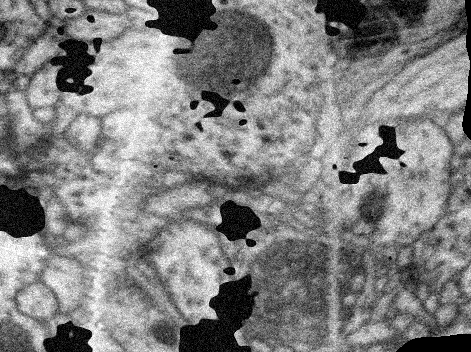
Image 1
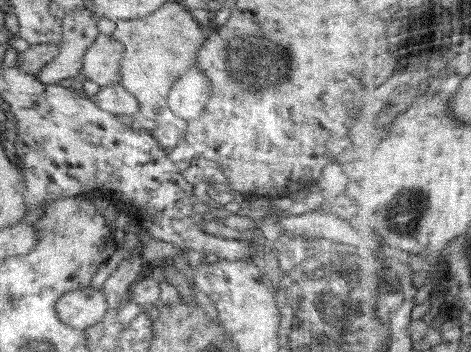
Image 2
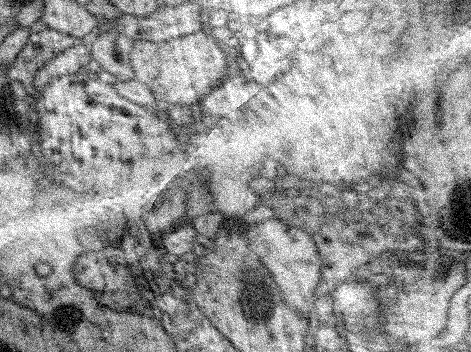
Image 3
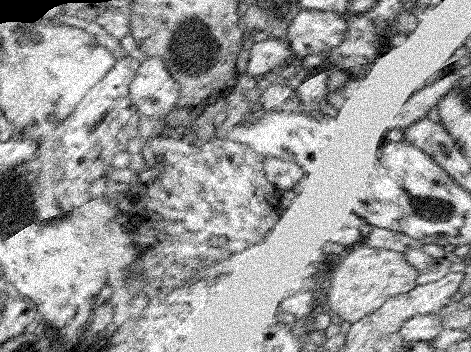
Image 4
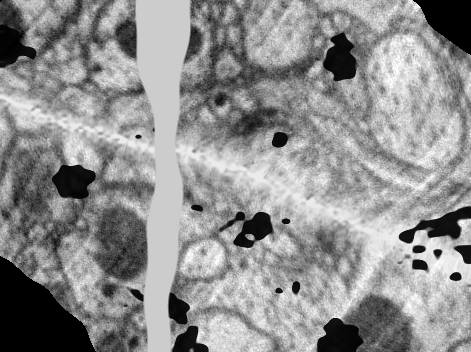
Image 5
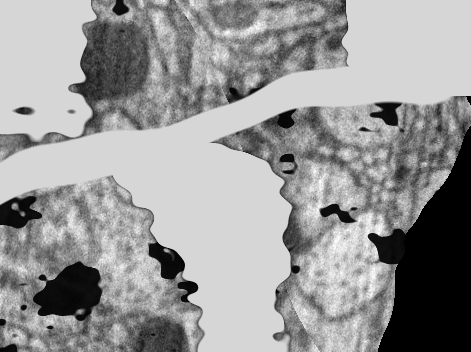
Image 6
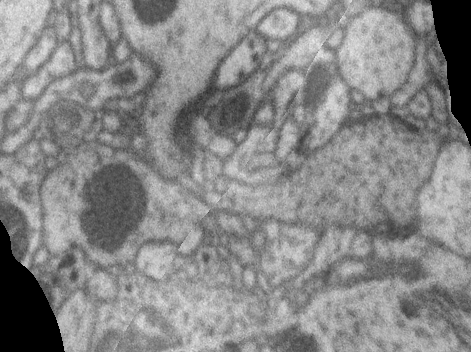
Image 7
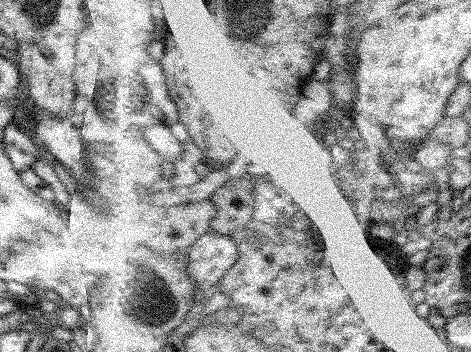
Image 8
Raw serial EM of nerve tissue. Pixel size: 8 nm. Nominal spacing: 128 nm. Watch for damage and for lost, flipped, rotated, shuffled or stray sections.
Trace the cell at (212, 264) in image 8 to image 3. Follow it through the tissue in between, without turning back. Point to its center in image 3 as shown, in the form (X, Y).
(289, 256)

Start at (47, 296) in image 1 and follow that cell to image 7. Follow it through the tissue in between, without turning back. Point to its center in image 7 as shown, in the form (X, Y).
(94, 48)

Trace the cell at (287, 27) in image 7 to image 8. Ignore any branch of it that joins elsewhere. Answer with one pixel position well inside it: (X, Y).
(21, 151)

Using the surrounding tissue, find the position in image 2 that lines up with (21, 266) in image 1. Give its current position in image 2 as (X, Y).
(78, 274)

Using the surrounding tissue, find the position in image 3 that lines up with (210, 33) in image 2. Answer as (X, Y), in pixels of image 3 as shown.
(239, 64)

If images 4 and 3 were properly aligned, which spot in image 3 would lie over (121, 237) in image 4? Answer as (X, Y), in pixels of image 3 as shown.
(414, 129)

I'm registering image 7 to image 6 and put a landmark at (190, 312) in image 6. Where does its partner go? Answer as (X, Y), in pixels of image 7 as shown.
(302, 312)

